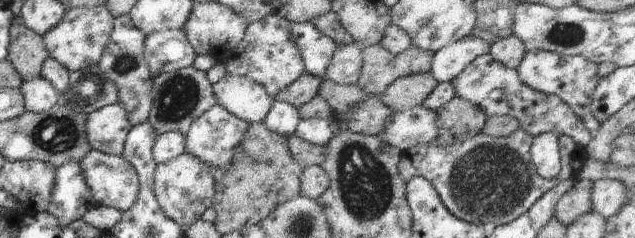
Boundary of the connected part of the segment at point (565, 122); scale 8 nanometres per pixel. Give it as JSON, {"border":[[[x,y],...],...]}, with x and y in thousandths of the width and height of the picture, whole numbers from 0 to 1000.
{"border":[[[772,223],[746,244],[709,349],[723,412],[761,458],[767,487],[803,487],[814,500],[820,538],[838,576],[857,555],[872,555],[879,571],[899,576],[910,609],[923,618],[935,571],[882,408],[838,374],[817,328],[814,290],[794,282]]]}

